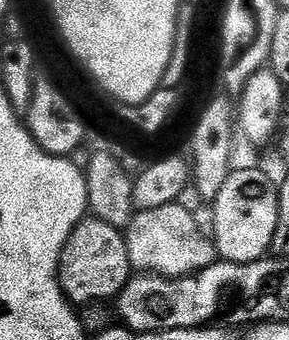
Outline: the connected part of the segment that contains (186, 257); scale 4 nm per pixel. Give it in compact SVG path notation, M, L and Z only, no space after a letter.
M178 204L135 212L130 224L124 229L131 270L137 271L139 274L152 273L156 277L187 277L190 273L198 273L214 264L216 250L211 238L207 234L206 237L202 234L197 220L199 218L195 214L184 211Z

